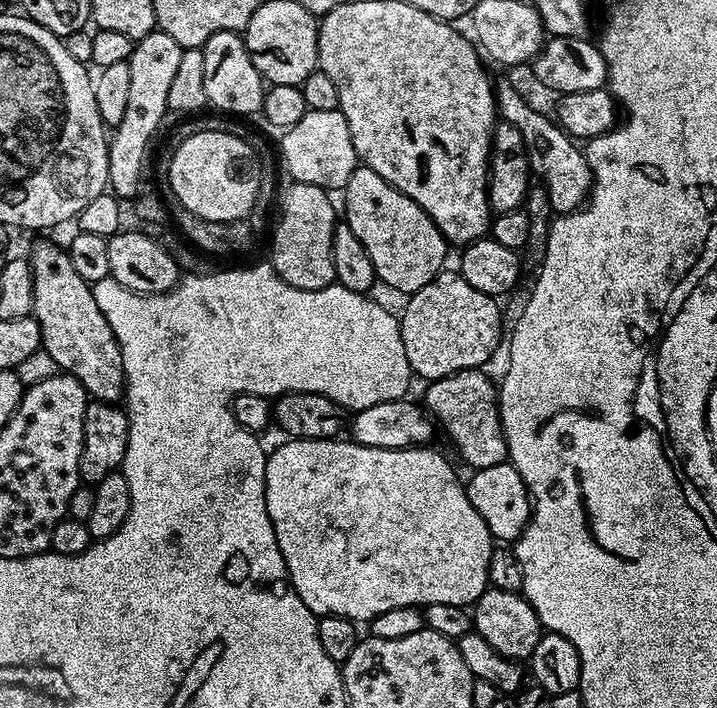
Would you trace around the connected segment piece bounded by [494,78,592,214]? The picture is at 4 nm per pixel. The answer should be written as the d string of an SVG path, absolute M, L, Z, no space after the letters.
M507 78L495 81L496 111L499 119L516 126L527 144L527 157L531 175L541 180L542 188L548 192L553 213L563 214L575 212L587 201L592 191L592 171L588 165L588 157L559 123L553 122L549 115L531 109L522 95L518 94Z

